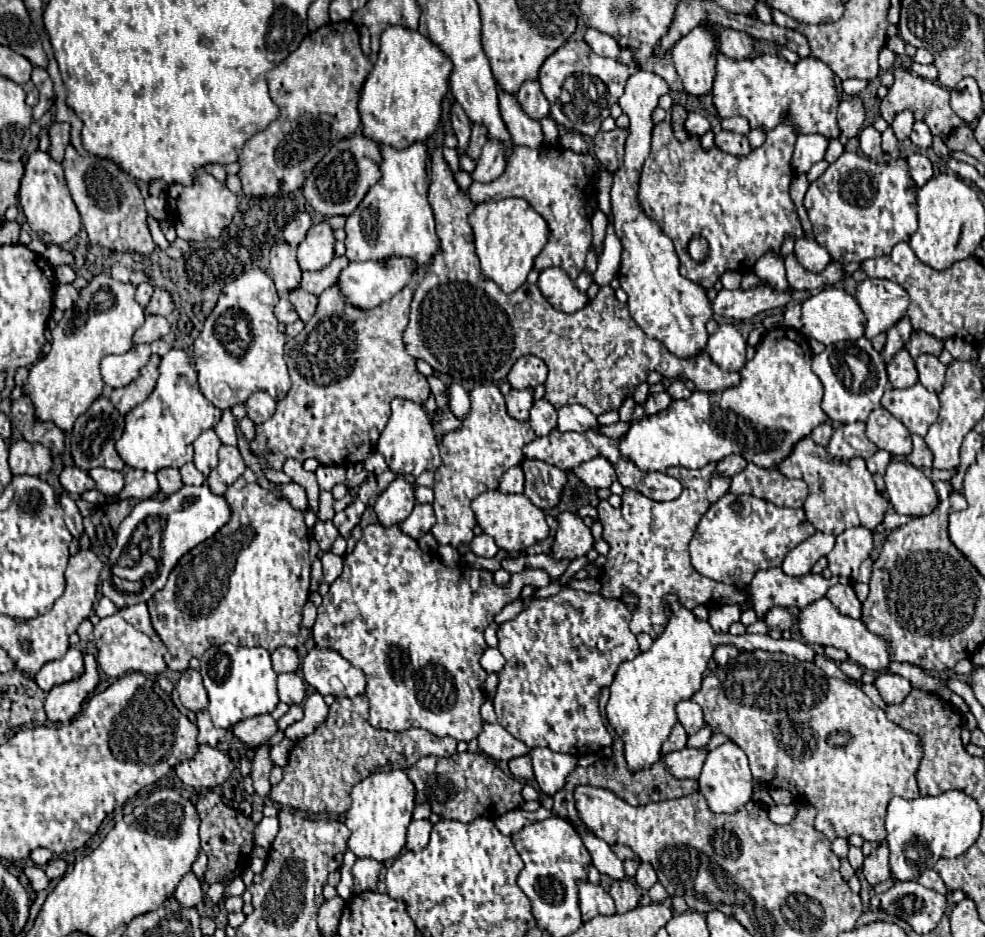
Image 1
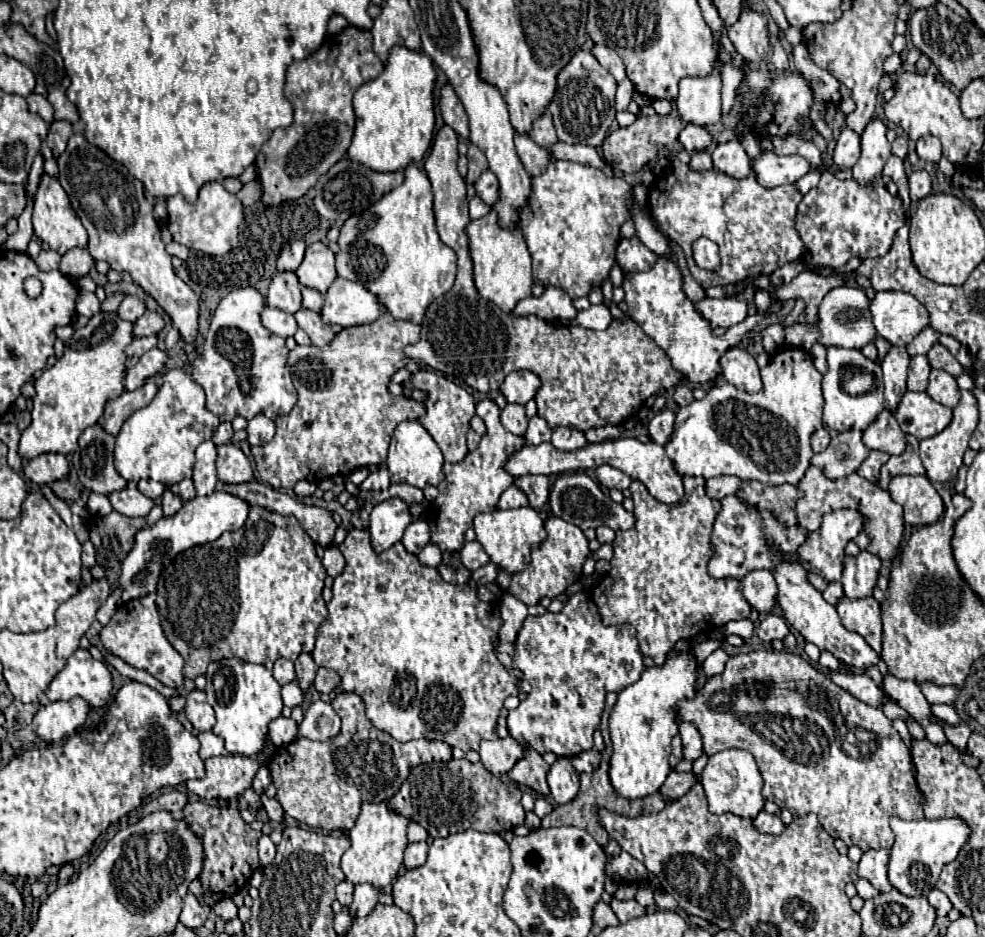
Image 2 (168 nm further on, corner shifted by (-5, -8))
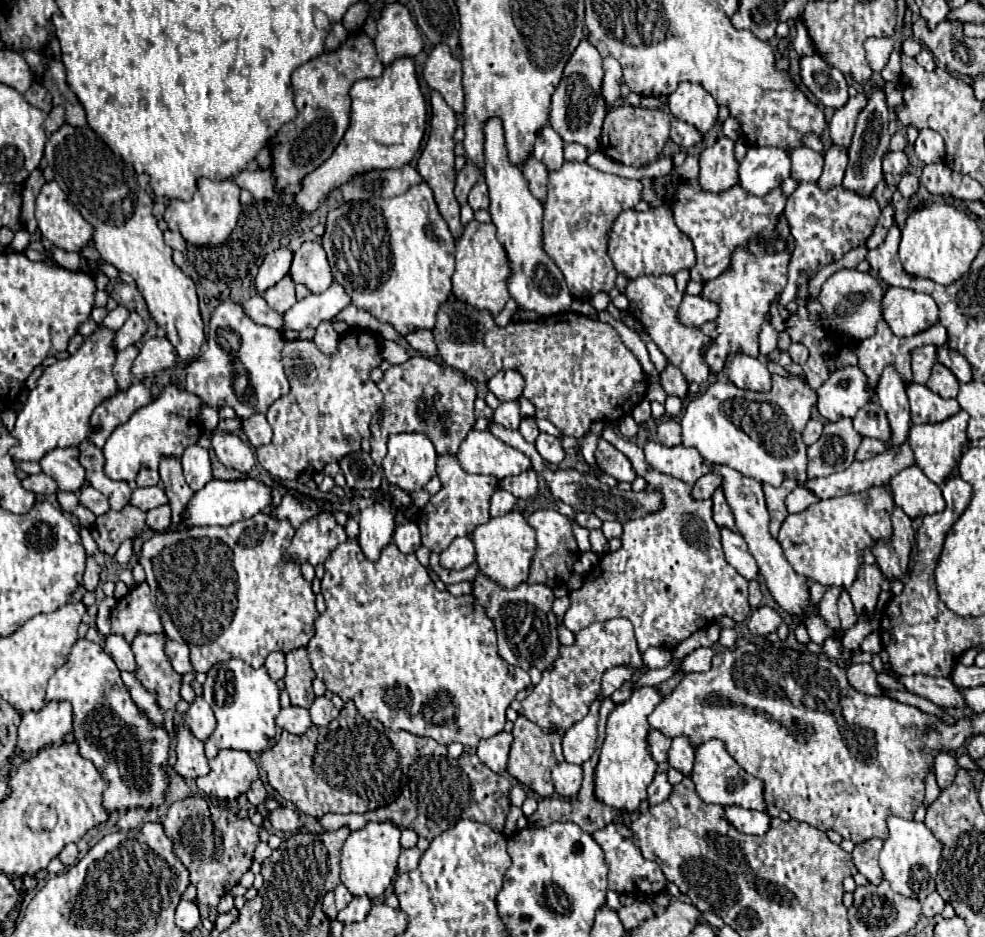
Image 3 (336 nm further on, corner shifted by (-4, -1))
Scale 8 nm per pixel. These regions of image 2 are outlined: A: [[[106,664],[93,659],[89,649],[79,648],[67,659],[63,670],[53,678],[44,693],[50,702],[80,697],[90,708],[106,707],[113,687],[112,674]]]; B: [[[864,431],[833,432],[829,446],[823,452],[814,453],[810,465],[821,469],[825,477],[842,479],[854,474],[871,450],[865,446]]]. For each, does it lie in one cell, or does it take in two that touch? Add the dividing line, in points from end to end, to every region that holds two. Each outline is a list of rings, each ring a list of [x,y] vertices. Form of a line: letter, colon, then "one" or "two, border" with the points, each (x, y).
A: one
B: one

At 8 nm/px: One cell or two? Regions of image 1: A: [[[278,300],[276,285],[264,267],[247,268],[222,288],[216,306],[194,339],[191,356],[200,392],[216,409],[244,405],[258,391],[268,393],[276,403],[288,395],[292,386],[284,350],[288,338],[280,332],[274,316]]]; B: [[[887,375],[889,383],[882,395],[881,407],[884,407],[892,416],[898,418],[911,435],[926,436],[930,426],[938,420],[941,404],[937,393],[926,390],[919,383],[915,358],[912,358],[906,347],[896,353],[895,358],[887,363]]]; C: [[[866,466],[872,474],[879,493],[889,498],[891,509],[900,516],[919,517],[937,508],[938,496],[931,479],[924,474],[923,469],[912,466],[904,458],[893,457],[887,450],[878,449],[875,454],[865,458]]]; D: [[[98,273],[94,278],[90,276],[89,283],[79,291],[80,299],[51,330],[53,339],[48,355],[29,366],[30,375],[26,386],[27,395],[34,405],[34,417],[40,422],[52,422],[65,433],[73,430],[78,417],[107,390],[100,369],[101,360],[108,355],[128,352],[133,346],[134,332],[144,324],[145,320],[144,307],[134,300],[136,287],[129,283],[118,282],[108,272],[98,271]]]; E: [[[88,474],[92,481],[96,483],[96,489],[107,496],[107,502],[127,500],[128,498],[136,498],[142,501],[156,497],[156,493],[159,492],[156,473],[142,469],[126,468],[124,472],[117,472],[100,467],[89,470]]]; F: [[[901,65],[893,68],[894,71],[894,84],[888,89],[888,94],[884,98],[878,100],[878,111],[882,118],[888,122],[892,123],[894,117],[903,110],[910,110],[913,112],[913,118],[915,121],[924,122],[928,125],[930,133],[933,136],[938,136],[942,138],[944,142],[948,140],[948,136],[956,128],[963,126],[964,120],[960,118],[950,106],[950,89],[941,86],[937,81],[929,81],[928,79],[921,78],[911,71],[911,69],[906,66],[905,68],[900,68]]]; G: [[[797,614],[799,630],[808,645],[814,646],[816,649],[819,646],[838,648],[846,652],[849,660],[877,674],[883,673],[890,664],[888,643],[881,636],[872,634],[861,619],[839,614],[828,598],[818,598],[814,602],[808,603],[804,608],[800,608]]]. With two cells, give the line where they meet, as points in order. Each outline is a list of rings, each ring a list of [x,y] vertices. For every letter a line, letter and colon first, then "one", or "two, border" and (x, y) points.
A: one
B: two, border (918, 383), (902, 388), (888, 384)
C: two, border (893, 457), (887, 464), (883, 474), (885, 494)
D: one
E: two, border (124, 472), (125, 483), (123, 487), (116, 496), (107, 497)
F: one
G: one

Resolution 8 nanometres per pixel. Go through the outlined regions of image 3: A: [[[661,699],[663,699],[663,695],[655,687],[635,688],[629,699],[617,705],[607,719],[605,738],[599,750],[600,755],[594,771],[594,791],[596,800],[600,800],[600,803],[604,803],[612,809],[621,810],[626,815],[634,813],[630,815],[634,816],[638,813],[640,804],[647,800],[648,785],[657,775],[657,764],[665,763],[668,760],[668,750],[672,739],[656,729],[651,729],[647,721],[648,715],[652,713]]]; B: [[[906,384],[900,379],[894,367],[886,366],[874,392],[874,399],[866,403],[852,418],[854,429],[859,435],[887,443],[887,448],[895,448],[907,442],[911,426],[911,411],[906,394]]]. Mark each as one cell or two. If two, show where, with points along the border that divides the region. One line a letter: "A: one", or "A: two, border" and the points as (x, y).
A: two, border (651, 730), (646, 735), (646, 748), (656, 764)
B: two, border (874, 399), (884, 412), (890, 427), (890, 437), (887, 442)

